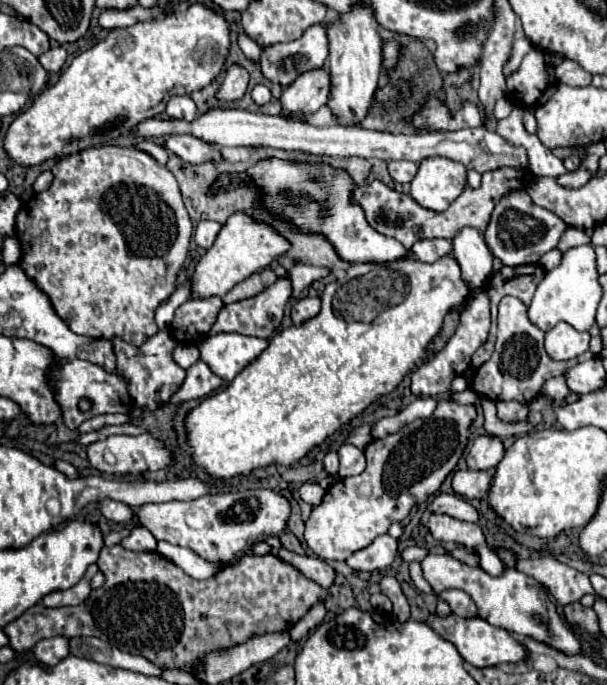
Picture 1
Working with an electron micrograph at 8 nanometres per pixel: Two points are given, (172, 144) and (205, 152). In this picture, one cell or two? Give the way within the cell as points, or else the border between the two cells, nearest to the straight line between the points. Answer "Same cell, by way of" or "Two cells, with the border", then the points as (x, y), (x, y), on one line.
Same cell, by way of (186, 155)

